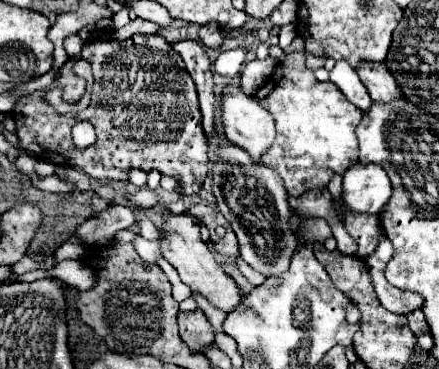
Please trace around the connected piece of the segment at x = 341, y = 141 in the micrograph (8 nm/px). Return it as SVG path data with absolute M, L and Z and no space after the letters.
M290 53L284 63L274 69L274 75L254 95L254 99L270 111L276 123L276 139L262 161L278 171L284 179L288 195L300 197L302 193L326 187L332 175L344 175L358 161L356 127L362 111L352 105L342 91L330 81L312 83L312 71L306 67L306 53Z

